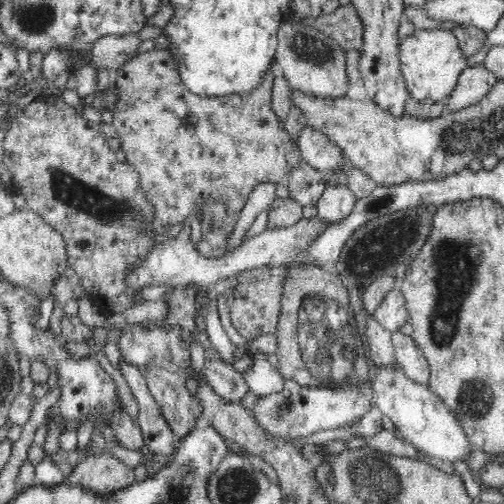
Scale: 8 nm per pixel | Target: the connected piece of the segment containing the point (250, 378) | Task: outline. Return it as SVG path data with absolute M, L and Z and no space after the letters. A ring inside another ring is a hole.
M260 353L252 354L253 365L248 372L242 373L249 390L257 396L272 395L281 392L285 379L279 372L274 358Z

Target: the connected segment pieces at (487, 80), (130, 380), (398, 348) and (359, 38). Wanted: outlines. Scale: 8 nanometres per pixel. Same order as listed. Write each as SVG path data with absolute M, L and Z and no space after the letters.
M484 62L467 66L460 73L452 94L444 102L445 111L457 111L473 105L487 95L499 81L492 71L486 69Z
M120 359L120 372L126 379L134 398L138 402L138 416L135 420L142 431L146 441L145 451L147 453L158 453L162 456L175 454L179 440L164 421L160 407L156 400L150 395L150 390L140 373L140 369Z
M401 331L391 333L394 345L395 362L411 380L428 386L430 369L421 348L410 335Z
M341 4L334 12L307 20L305 24L336 40L346 52L359 50L364 43L364 25L352 4Z

